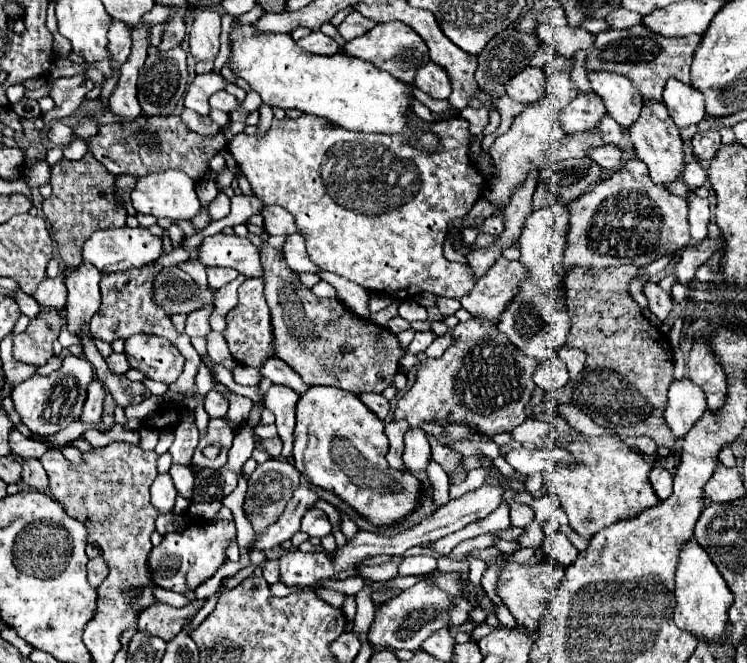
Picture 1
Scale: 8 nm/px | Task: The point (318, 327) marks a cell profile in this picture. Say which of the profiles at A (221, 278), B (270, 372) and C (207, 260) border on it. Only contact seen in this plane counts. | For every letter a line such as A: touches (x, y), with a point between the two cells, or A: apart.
A: apart
B: touches (292, 370)
C: touches (260, 264)

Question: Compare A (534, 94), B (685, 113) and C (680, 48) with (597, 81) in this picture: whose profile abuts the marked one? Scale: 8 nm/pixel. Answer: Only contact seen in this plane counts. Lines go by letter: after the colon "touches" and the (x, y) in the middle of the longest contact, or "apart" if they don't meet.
A: apart
B: apart
C: touches (623, 76)

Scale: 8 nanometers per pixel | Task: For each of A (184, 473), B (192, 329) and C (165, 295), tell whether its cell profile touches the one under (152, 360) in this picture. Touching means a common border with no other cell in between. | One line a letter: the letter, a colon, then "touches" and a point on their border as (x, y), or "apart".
A: apart
B: apart
C: apart

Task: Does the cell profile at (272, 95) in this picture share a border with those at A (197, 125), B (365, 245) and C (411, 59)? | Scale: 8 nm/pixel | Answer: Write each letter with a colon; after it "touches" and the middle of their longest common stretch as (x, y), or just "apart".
A: apart
B: touches (382, 133)
C: touches (375, 66)

